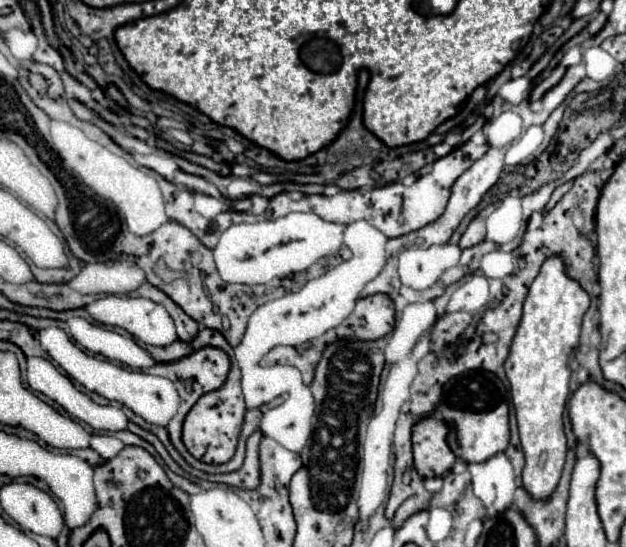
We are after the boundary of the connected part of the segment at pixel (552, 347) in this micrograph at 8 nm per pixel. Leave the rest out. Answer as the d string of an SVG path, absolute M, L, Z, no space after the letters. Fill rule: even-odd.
M560 257L544 261L538 277L532 281L524 301L524 315L506 359L506 377L510 381L510 395L516 409L520 443L526 457L522 471L524 489L534 501L552 497L566 459L564 437L564 407L570 393L570 355L578 347L582 317L590 307L588 293L566 277L566 267Z

